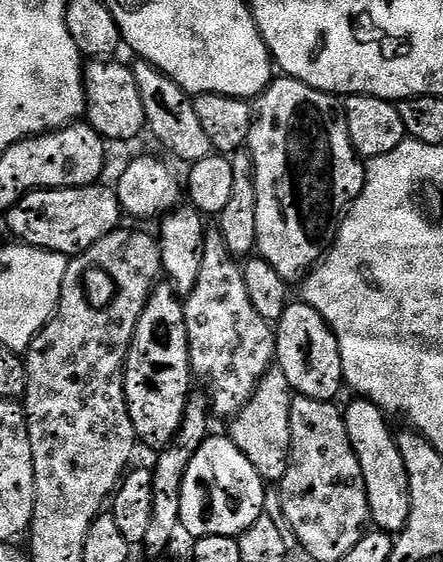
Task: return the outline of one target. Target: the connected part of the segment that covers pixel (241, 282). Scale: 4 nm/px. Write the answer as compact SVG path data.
M220 229L206 230L205 240L203 241L203 262L199 265L199 277L195 280L195 289L191 289L191 293L184 296L183 302L185 304L185 324L187 325L187 345L189 346L189 365L192 378L196 382L198 379L205 386L202 388L204 394L209 396L210 412L216 418L218 415L219 418L225 419L224 421L232 420L234 415L238 415L241 412L243 405L247 405L247 401L251 401L259 381L274 366L277 358L277 337L274 324L268 323L263 317L259 317L259 313L255 313L255 305L251 305L251 297L247 294L247 283L242 264L231 253L231 249L227 249L227 241L223 241L223 233Z

